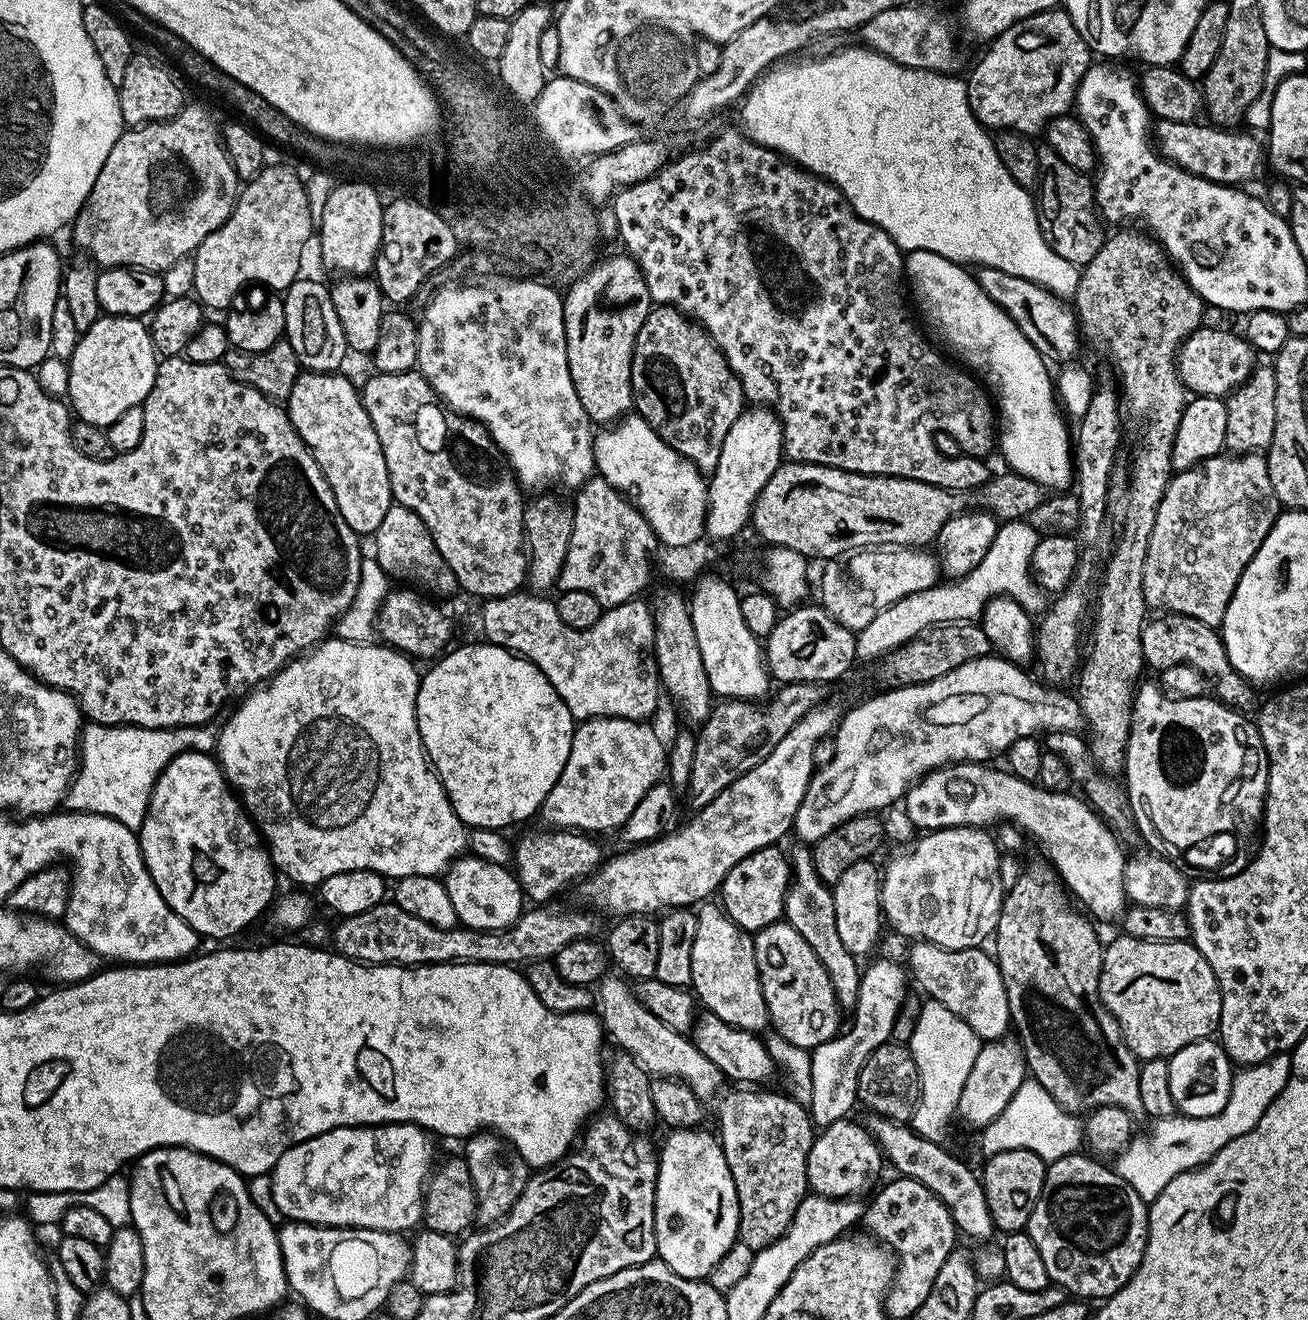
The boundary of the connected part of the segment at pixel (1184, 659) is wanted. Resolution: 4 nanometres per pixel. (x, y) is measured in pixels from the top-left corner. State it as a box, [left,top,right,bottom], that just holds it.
[1142,614,1253,710]

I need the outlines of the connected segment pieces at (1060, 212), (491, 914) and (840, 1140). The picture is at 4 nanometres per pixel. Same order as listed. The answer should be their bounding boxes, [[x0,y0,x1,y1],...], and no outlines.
[[1037,144,1106,268],[442,854,526,932],[808,1118,882,1200]]

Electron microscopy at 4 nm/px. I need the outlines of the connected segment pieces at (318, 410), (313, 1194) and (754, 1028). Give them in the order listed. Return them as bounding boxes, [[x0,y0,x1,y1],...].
[[286,371,394,534],[270,1124,434,1233],[690,903,770,1033]]

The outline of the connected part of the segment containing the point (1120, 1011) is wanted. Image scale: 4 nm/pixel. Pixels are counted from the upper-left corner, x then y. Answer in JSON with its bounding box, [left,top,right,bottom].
[1100,934,1220,1061]

